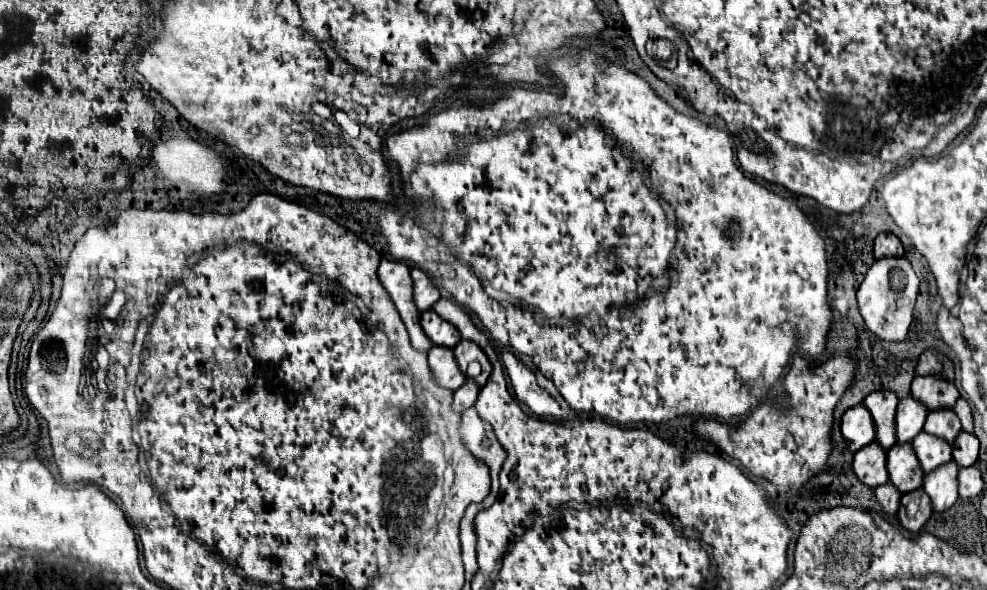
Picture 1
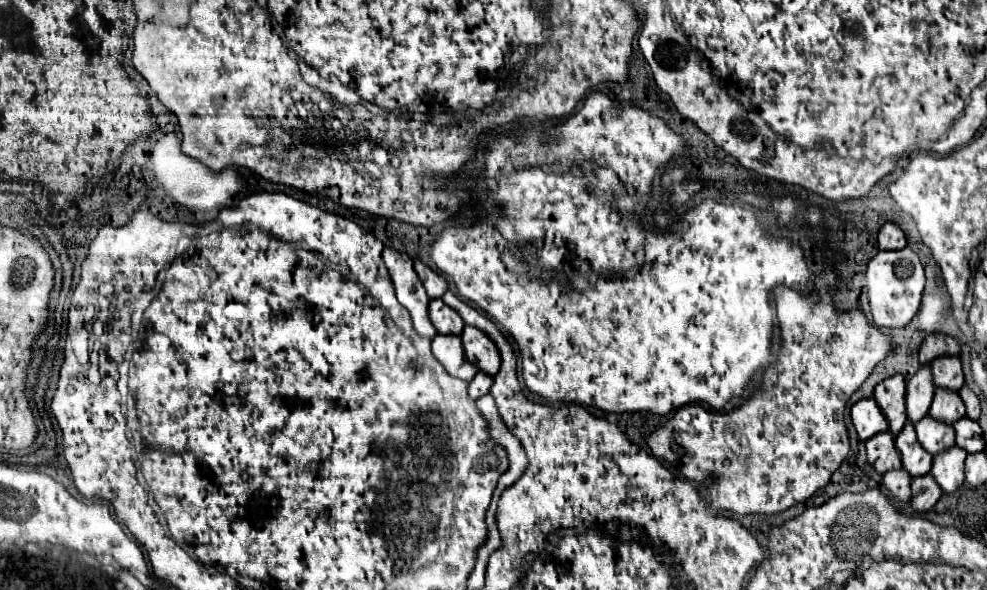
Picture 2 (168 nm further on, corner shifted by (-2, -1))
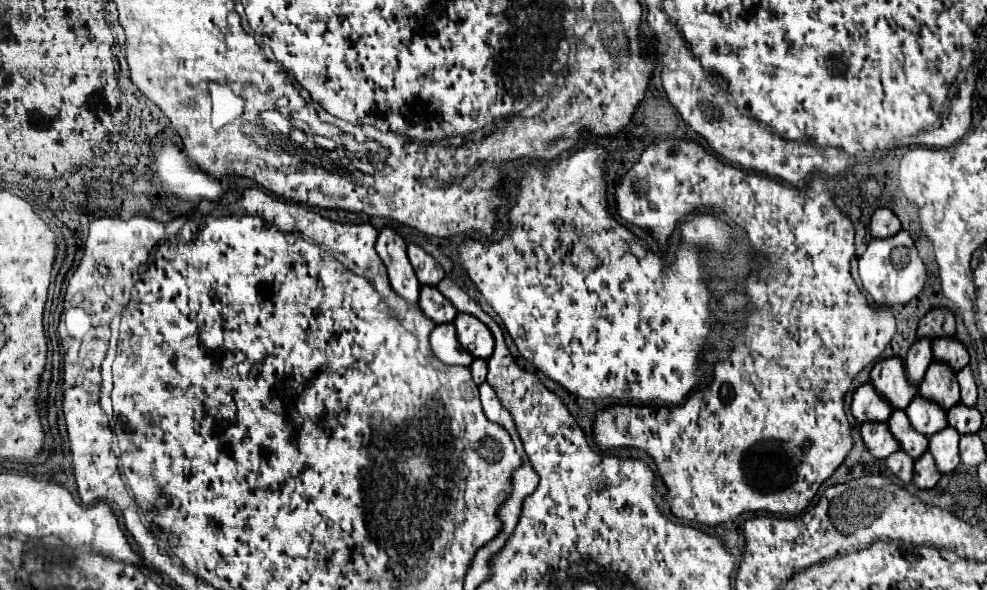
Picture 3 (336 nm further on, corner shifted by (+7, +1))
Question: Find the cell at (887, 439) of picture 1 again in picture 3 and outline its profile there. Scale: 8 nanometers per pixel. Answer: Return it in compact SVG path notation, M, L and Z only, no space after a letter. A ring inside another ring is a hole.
M900 356L878 360L870 372L870 378L878 394L882 394L892 404L892 408L906 408L918 392L916 384L912 384L908 378L904 360Z

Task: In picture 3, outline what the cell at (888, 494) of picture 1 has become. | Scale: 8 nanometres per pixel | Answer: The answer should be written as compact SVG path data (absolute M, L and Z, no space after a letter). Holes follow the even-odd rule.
M898 450L894 454L890 454L886 458L886 466L892 474L896 474L904 484L908 484L912 480L912 472L914 472L914 460L904 452L904 450Z

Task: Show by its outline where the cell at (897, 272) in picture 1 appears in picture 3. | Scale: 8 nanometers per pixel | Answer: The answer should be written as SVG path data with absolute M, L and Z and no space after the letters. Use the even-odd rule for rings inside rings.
M900 230L890 238L874 238L860 258L860 280L864 290L878 304L904 304L920 294L926 282L926 266L918 256L912 236L906 230Z

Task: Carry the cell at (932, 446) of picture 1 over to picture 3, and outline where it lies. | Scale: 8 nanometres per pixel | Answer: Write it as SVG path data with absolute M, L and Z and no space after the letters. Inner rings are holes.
M920 394L912 398L912 404L908 404L906 414L912 426L924 436L932 436L948 426L944 408L940 408L940 404L934 404L932 400L924 400L924 396Z

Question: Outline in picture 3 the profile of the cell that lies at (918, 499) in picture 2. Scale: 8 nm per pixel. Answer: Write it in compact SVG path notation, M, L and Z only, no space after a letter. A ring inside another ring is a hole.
M924 452L914 464L914 484L918 488L934 488L940 480L940 470L936 468L934 458L930 452Z

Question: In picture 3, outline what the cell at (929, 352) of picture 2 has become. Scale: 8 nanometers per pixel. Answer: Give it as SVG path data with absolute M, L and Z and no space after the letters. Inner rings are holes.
M944 306L932 308L918 324L918 338L942 338L954 336L954 332L956 332L954 312Z

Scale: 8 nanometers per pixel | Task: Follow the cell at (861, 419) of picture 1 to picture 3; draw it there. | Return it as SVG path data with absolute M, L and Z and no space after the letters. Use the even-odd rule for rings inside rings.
M868 382L856 390L852 400L852 414L858 422L886 422L892 414L892 406L888 406L888 400L884 400L884 396L880 396Z

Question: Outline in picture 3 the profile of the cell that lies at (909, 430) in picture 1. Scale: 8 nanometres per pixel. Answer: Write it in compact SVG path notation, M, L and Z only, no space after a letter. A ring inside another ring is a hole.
M918 338L910 346L908 356L906 356L906 370L908 370L908 376L912 378L914 384L920 384L920 380L924 378L926 368L930 366L932 360L934 360L934 356L932 356L932 340Z

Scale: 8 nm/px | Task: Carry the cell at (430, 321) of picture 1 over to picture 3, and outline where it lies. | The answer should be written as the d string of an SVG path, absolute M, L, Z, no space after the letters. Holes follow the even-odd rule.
M422 286L420 288L420 308L424 310L424 314L428 318L432 318L436 324L446 324L452 322L456 316L456 308L448 302L448 298L444 298L436 286L428 288Z

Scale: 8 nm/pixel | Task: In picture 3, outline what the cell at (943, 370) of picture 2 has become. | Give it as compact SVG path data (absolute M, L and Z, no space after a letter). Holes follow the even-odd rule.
M954 336L932 340L932 350L934 350L934 360L948 362L954 368L954 372L964 368L970 360L966 346L960 340L956 340Z

